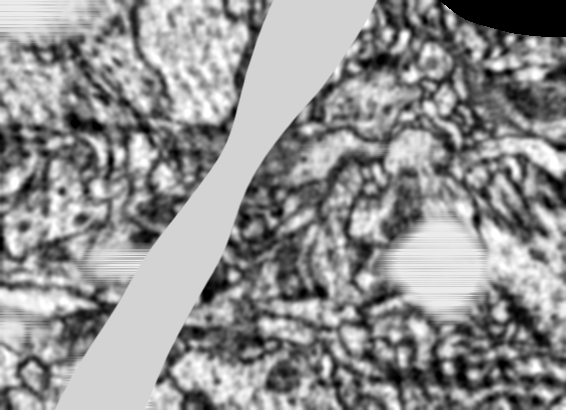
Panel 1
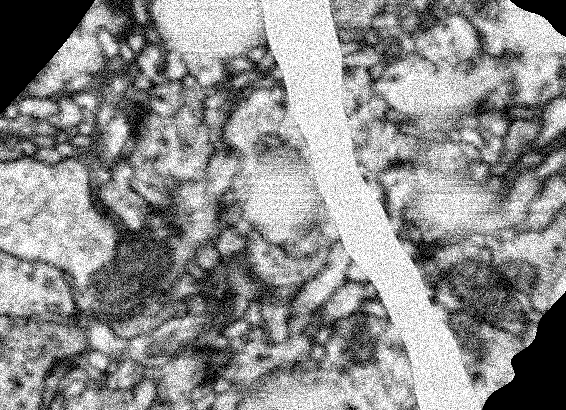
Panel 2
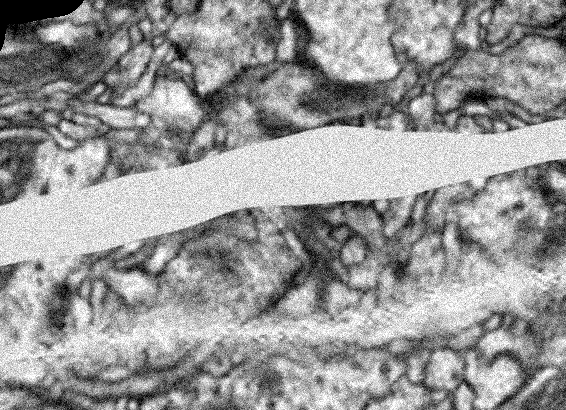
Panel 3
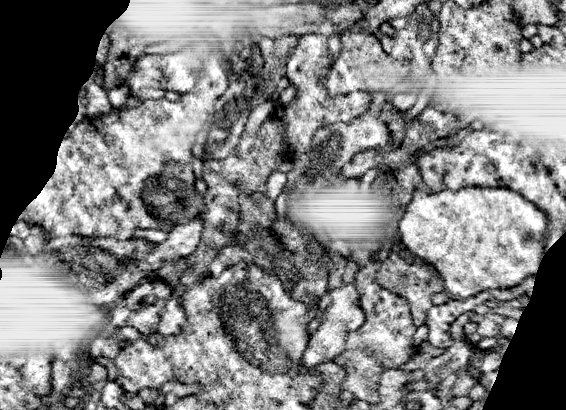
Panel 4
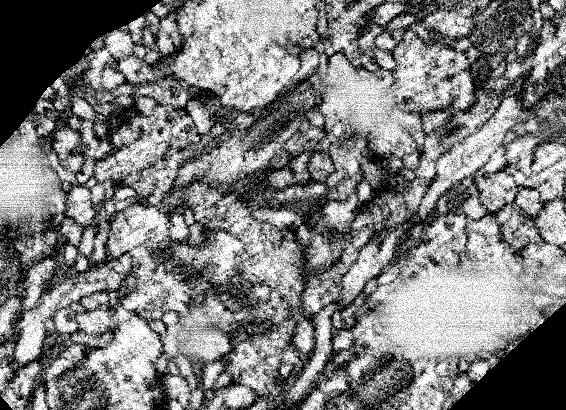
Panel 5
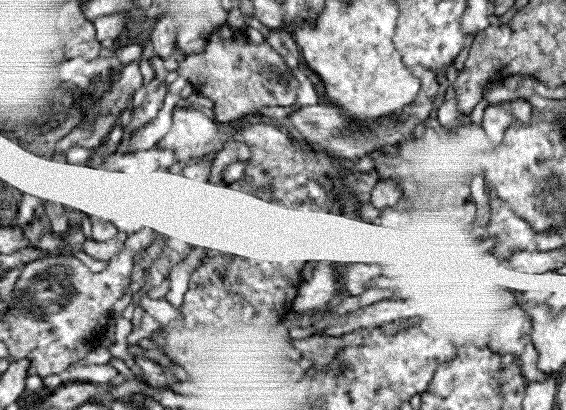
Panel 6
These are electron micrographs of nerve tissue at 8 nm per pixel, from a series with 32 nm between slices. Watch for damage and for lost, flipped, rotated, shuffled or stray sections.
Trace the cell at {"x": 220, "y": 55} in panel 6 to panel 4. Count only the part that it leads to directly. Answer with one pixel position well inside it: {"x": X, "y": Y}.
{"x": 380, "y": 343}

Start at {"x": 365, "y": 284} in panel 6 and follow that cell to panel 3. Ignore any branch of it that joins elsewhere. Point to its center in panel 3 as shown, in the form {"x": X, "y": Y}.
{"x": 339, "y": 296}

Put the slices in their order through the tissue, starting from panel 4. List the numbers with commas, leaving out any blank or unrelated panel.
4, 2, 1, 5, 3, 6

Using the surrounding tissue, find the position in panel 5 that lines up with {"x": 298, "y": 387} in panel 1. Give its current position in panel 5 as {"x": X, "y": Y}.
{"x": 378, "y": 334}

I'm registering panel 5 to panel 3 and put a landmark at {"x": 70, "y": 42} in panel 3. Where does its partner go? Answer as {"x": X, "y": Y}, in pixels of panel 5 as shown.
{"x": 3, "y": 219}

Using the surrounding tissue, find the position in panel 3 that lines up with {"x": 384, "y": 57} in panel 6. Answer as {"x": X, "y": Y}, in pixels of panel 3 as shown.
{"x": 374, "y": 27}

